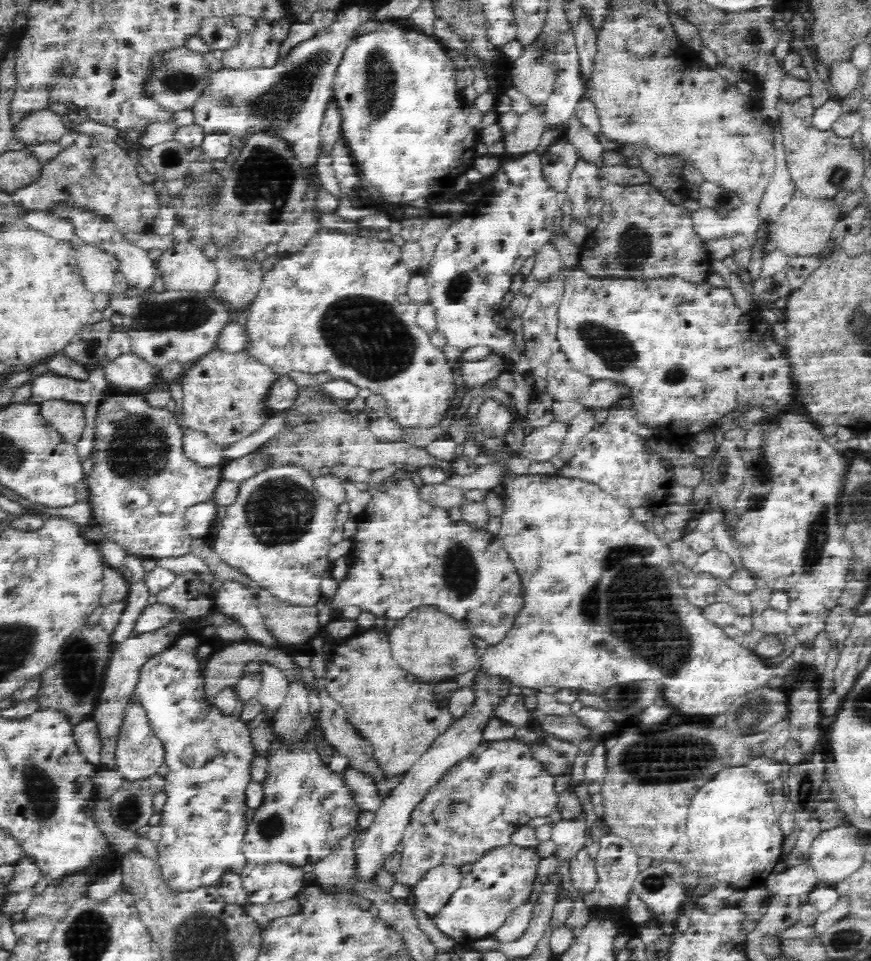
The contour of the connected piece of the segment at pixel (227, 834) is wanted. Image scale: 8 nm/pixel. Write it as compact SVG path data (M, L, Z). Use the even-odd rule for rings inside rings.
M194 635L178 637L170 647L163 650L160 654L156 654L156 656L153 656L144 664L144 668L142 672L140 672L140 680L137 682L133 693L135 694L135 698L138 698L140 703L144 705L144 709L146 709L146 714L148 715L148 721L151 722L156 737L163 743L165 749L165 765L170 769L168 770L168 774L166 774L166 785L163 788L167 800L164 809L160 813L159 829L161 837L160 840L155 843L156 858L154 860L160 871L160 877L162 881L164 881L165 886L168 887L168 890L170 890L170 893L188 893L203 887L218 887L226 873L239 875L248 864L246 855L244 855L242 850L246 828L249 824L249 821L246 820L246 810L248 810L246 806L246 788L248 788L248 784L253 782L251 771L258 752L254 749L254 744L252 744L250 728L244 721L241 721L239 717L234 715L224 716L214 704L205 703L202 675L203 665L197 658L197 648L203 641L203 638Z

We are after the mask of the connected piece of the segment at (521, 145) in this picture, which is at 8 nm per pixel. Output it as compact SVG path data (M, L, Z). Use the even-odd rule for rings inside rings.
M530 107L519 115L514 132L504 133L502 140L507 157L515 158L536 151L540 136L547 130L543 112L537 107Z

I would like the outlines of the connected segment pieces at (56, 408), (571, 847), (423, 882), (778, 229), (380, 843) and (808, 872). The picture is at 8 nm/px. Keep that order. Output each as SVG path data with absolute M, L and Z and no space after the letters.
M63 401L40 403L40 416L64 442L75 445L84 430L84 407Z
M586 813L576 821L561 821L552 827L551 839L554 844L554 858L558 862L574 858L576 853L584 848L586 840Z
M456 865L429 868L420 878L420 882L413 886L415 905L433 918L460 888L463 878L460 867Z
M795 188L790 200L784 205L771 228L777 249L781 250L787 258L816 257L831 241L833 228L842 215L834 199L812 200L806 198L800 189Z
M476 672L476 678L472 689L474 689L475 702L472 710L469 710L462 718L455 720L431 745L431 748L405 773L402 780L394 790L382 801L382 806L376 810L376 818L372 826L360 830L354 840L354 851L358 859L358 873L361 874L363 882L373 882L374 876L383 869L383 860L395 852L396 846L400 844L401 838L410 823L413 811L420 805L428 790L441 782L444 774L452 769L452 766L469 758L482 742L482 729L486 726L488 719L493 716L493 710L501 703L506 695L510 694L512 686L507 680L500 677L489 677L481 672Z
M812 865L791 866L784 872L773 872L767 879L766 886L771 894L810 895L817 888L816 871L814 871Z

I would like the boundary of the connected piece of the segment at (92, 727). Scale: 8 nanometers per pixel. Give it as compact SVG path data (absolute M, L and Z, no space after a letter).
M93 719L84 720L78 726L74 726L73 738L80 755L84 757L84 761L98 772L102 768L102 743L99 730Z

